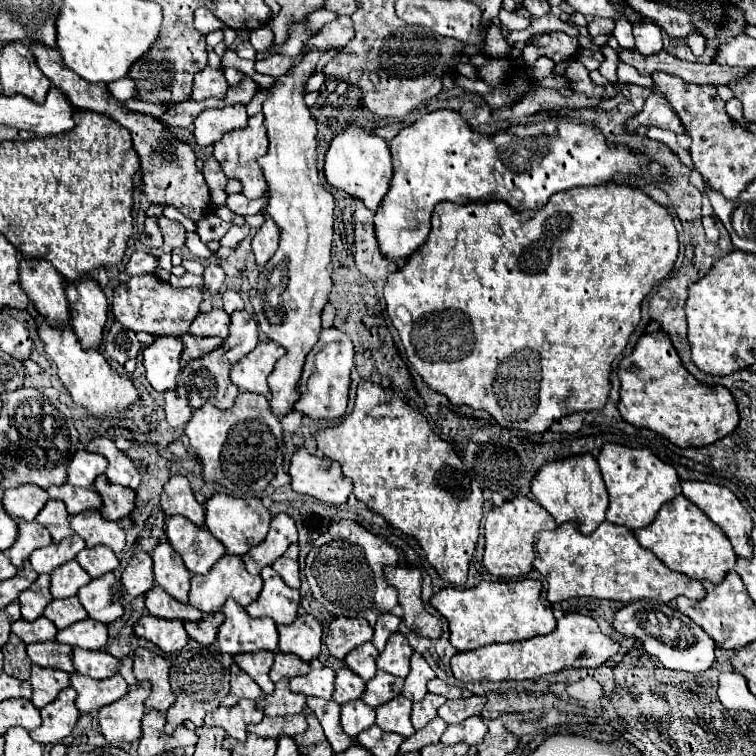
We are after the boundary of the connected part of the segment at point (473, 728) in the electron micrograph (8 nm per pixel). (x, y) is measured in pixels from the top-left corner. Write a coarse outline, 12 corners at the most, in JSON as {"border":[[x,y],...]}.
{"border":[[480,717],[450,725],[440,737],[444,745],[478,745],[486,733]]}

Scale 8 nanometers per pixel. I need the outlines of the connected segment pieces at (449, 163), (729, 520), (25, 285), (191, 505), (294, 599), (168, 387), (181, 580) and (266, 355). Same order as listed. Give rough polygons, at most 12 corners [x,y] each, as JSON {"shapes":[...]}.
{"shapes":[[[440,109],[392,141],[374,215],[404,263],[438,203],[540,209],[554,193],[662,167],[590,123],[494,137]],[[684,481],[686,499],[752,559],[754,523],[730,489]],[[44,259],[20,261],[20,283],[48,325],[68,325],[64,279]],[[174,475],[162,491],[168,517],[204,525],[204,507],[188,479]],[[272,567],[262,569],[264,589],[246,611],[290,625],[300,591]],[[156,337],[144,349],[146,379],[156,391],[174,391],[184,345]],[[166,539],[152,553],[154,583],[188,603],[190,571]],[[258,343],[232,367],[240,391],[270,397],[266,379],[284,347]]]}

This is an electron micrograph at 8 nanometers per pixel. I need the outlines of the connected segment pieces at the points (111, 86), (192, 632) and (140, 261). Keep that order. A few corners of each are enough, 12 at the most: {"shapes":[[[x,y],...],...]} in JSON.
{"shapes":[[[128,77],[108,83],[110,95],[122,103],[136,97]],[[222,613],[206,615],[202,621],[184,623],[190,639],[200,645],[216,641]],[[136,251],[126,273],[144,275],[158,267],[158,257]]]}

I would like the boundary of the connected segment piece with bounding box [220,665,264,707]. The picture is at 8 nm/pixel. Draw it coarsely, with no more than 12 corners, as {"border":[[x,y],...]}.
{"border":[[238,665],[230,667],[230,693],[220,703],[264,697],[262,689]]}

